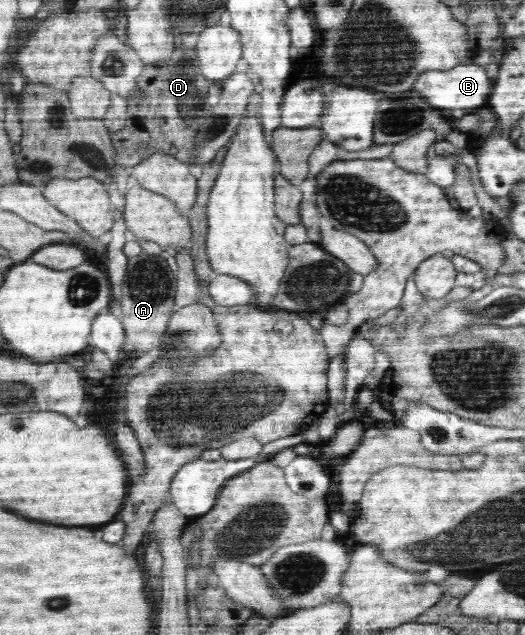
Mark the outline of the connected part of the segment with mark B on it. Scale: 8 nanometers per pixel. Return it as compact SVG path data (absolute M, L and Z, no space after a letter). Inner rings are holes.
M474 61L458 65L448 71L424 71L416 79L413 83L414 91L420 95L420 98L426 99L432 107L440 107L440 109L458 109L460 107L466 111L470 109L470 113L474 112L474 109L485 106L484 103L488 101L490 91L493 90L492 83L494 83L494 79L486 73L486 67L476 65Z

